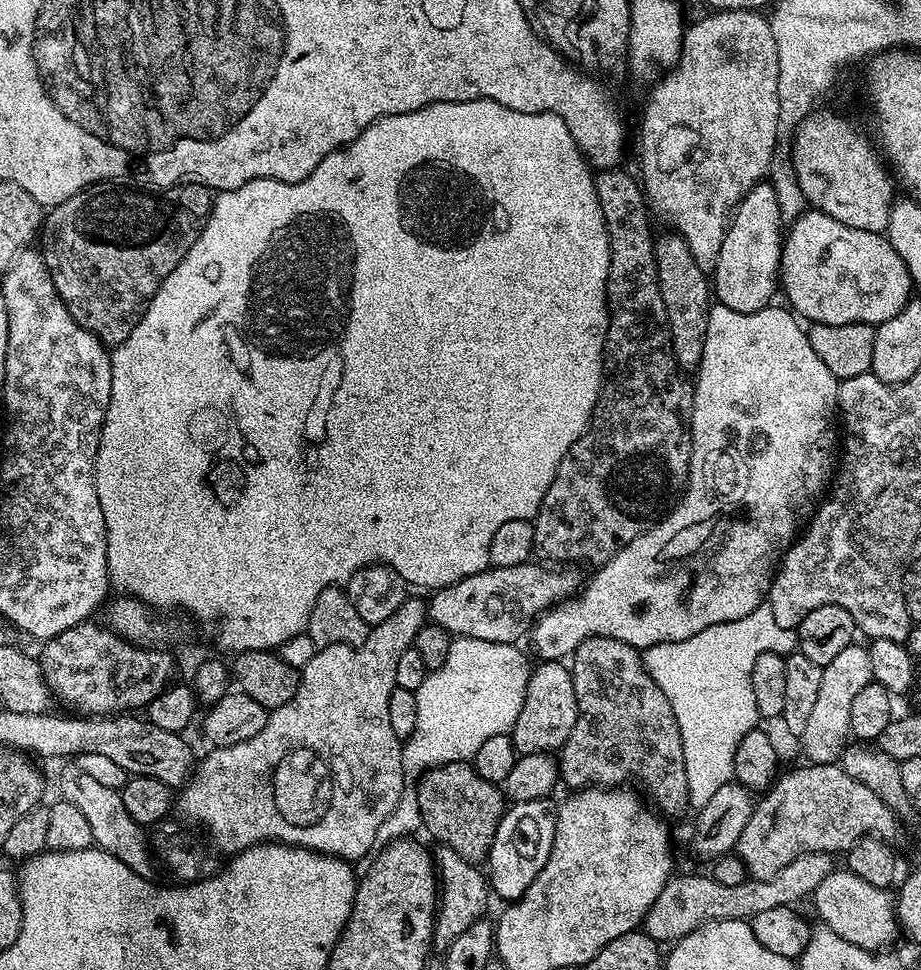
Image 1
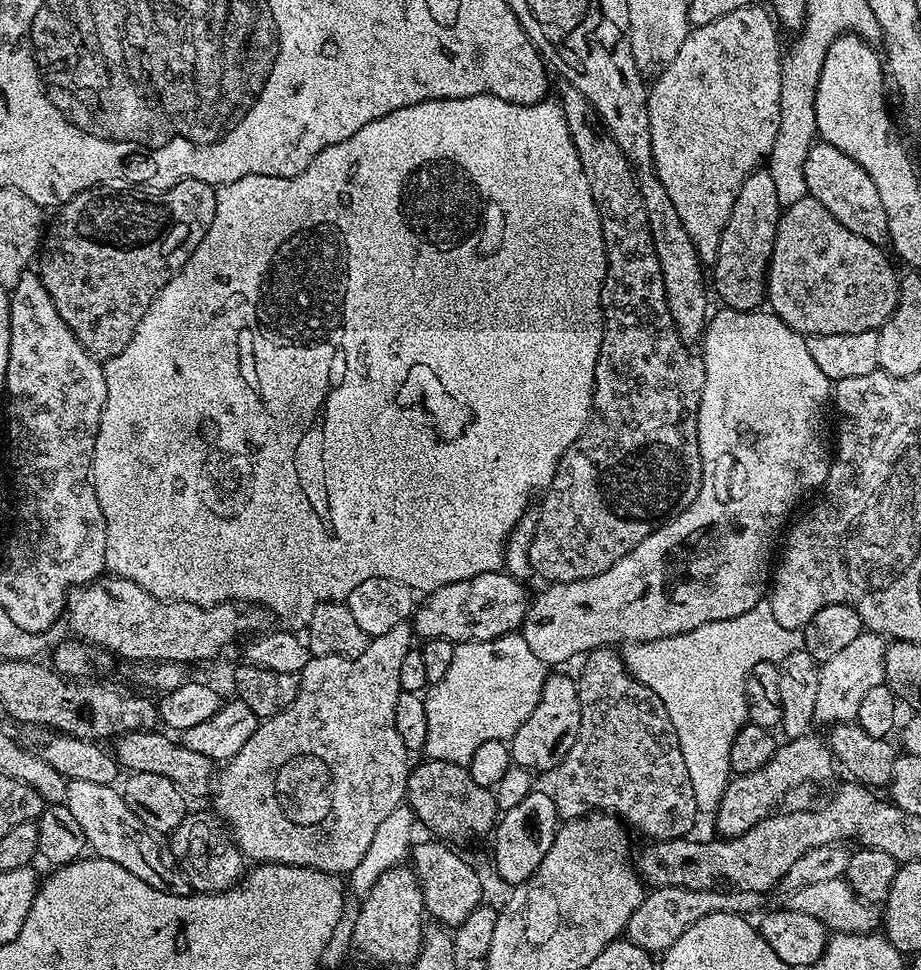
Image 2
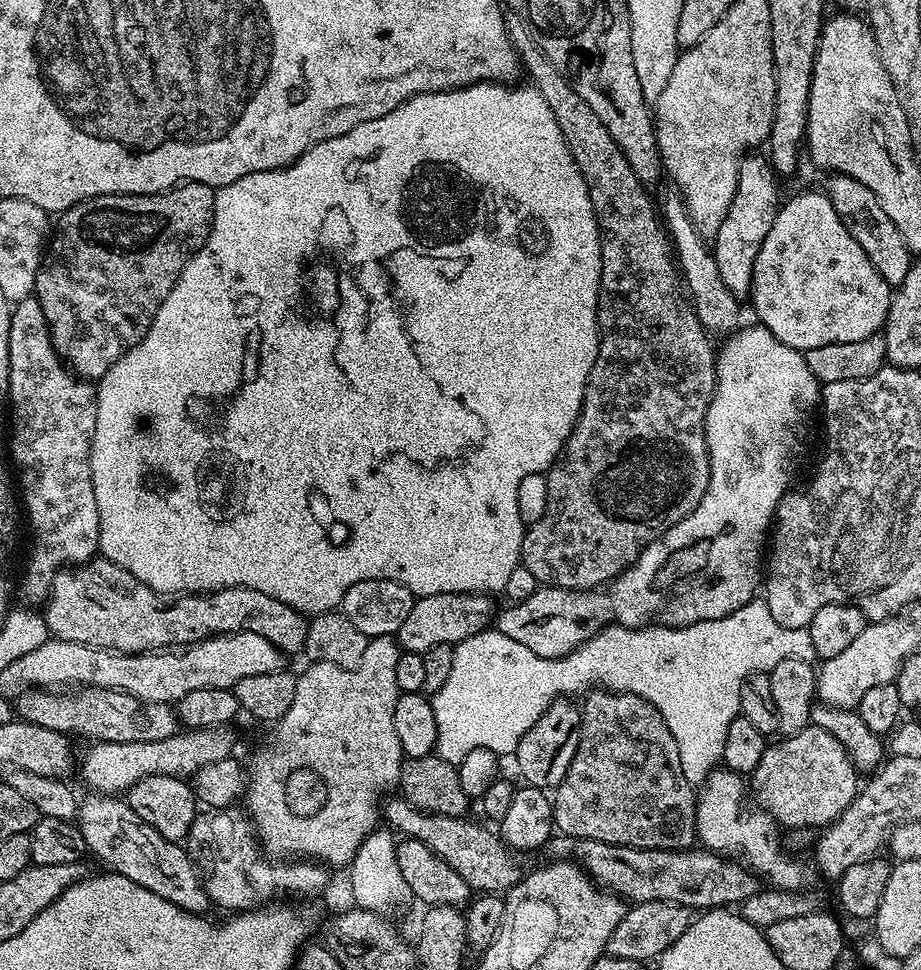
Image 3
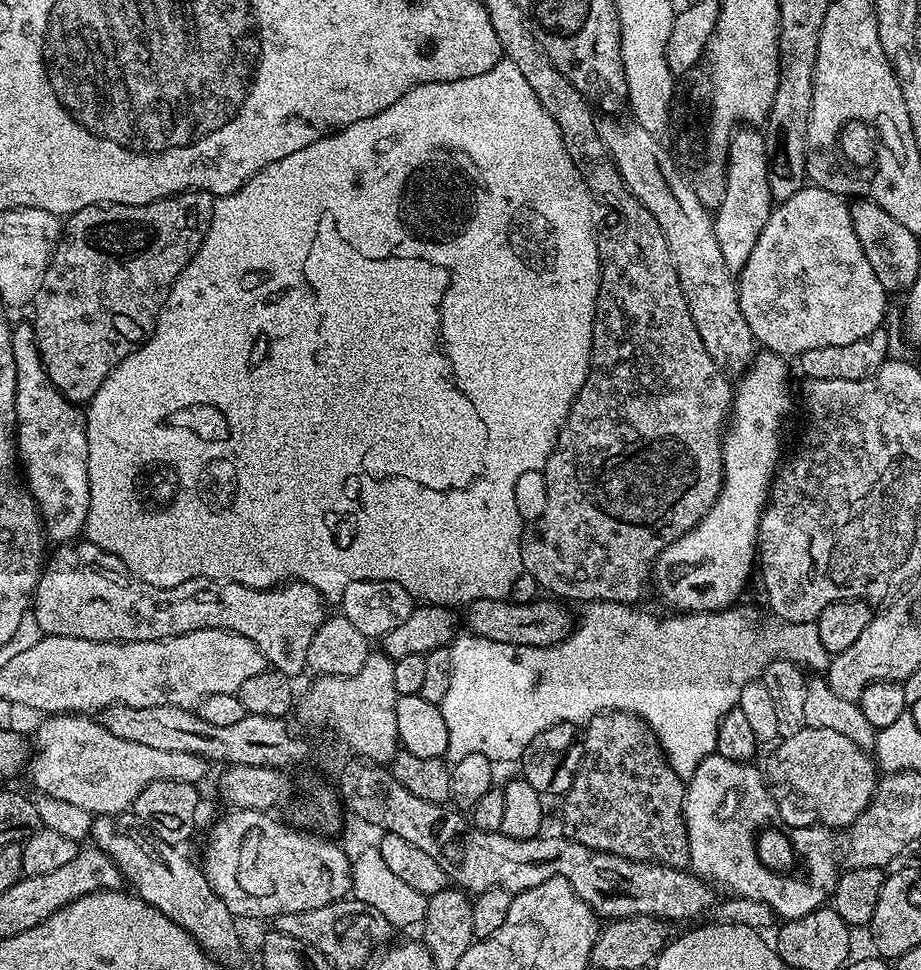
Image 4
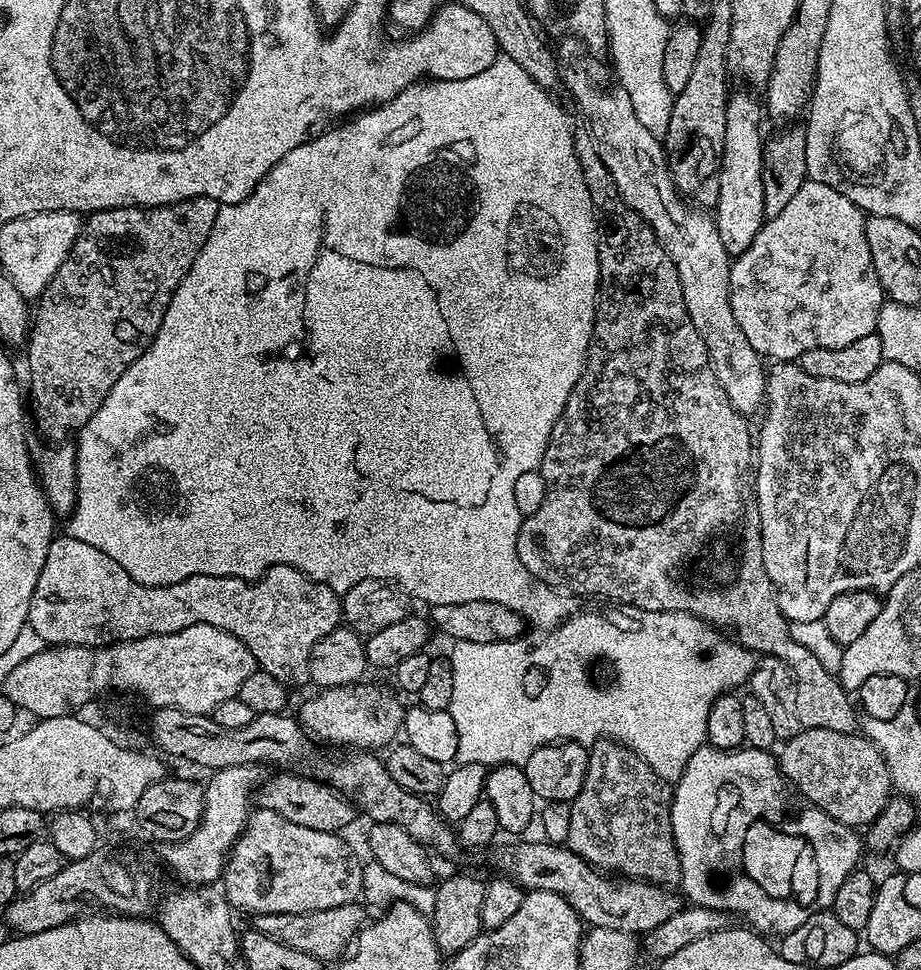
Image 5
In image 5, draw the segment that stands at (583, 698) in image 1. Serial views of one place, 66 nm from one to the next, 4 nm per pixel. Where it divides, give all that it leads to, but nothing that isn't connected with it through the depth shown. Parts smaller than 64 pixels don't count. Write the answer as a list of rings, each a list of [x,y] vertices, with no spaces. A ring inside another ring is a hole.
[[[607,738],[597,740],[588,748],[588,765],[582,790],[568,804],[570,830],[566,847],[605,874],[619,874],[633,880],[645,880],[661,886],[680,883],[680,855],[672,829],[672,789],[638,753]]]

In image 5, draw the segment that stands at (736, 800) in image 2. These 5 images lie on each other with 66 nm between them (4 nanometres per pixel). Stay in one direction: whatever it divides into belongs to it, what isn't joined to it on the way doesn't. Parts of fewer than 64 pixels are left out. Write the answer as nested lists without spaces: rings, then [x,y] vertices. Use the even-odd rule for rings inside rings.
[[[817,728],[803,729],[797,736],[791,736],[788,740],[783,741],[778,752],[778,763],[785,781],[795,791],[797,788],[808,799],[807,803],[811,807],[820,808],[826,814],[830,814],[830,818],[857,830],[863,829],[876,820],[878,814],[888,805],[894,792],[890,770],[886,766],[882,754],[867,736],[856,732],[818,730]]]

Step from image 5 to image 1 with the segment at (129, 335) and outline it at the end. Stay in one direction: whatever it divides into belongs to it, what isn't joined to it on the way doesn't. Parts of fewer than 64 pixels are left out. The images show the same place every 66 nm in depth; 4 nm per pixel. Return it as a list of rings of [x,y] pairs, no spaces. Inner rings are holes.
[[[112,182],[89,184],[78,194],[66,198],[66,202],[55,205],[49,211],[52,213],[43,217],[42,235],[38,240],[54,290],[58,290],[66,310],[70,310],[78,326],[90,330],[90,334],[98,337],[105,346],[120,344],[130,330],[134,330],[158,286],[162,286],[165,278],[179,266],[190,246],[194,246],[202,234],[214,199],[213,193],[199,182],[181,182],[157,191],[157,196],[123,192],[120,188],[123,187]]]

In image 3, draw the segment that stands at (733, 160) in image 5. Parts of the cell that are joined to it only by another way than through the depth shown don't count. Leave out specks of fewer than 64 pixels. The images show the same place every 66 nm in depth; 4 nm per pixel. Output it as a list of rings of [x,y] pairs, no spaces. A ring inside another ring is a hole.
[[[745,155],[737,176],[738,182],[734,190],[734,198],[730,202],[730,210],[726,210],[726,218],[722,221],[722,226],[718,226],[718,234],[711,249],[718,262],[722,282],[726,282],[726,290],[730,290],[738,298],[744,298],[752,291],[754,258],[758,258],[758,250],[762,250],[762,242],[766,242],[766,234],[770,234],[770,226],[774,226],[774,218],[780,209],[782,195],[780,196],[779,190],[776,189],[778,176],[772,171],[767,155]]]

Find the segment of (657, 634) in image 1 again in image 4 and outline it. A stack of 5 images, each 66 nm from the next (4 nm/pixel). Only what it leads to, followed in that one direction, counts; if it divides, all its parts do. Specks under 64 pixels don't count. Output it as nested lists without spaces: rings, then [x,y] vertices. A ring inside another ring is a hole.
[[[760,350],[752,357],[752,363],[743,373],[744,381],[734,388],[730,423],[724,433],[722,462],[724,463],[724,481],[720,487],[714,506],[682,538],[666,546],[656,557],[650,568],[651,583],[656,583],[656,592],[665,604],[665,609],[676,614],[689,612],[723,612],[733,607],[744,592],[748,579],[754,576],[758,564],[758,541],[760,539],[760,519],[773,479],[781,463],[780,423],[788,412],[788,364],[785,357],[775,352]],[[481,598],[471,601],[467,605],[468,628],[480,640],[544,648],[559,644],[572,631],[574,616],[572,620],[563,603],[552,598],[544,599],[548,600],[536,600],[533,604],[515,604],[512,598]]]

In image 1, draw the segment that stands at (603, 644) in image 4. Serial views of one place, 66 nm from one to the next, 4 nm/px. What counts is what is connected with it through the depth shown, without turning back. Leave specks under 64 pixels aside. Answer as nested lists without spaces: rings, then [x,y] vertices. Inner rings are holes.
[[[765,602],[750,610],[746,618],[710,626],[682,642],[666,642],[643,649],[645,670],[658,682],[662,694],[670,698],[670,706],[678,718],[686,762],[688,802],[693,809],[706,806],[721,786],[730,783],[738,742],[742,742],[761,719],[750,682],[758,654],[788,654],[796,647],[796,629],[778,626]],[[473,636],[455,637],[446,661],[437,671],[429,672],[415,692],[417,725],[414,734],[403,743],[403,772],[407,779],[419,779],[425,772],[454,761],[467,763],[475,759],[483,742],[497,734],[511,733],[528,693],[530,663],[513,644],[486,642]]]

